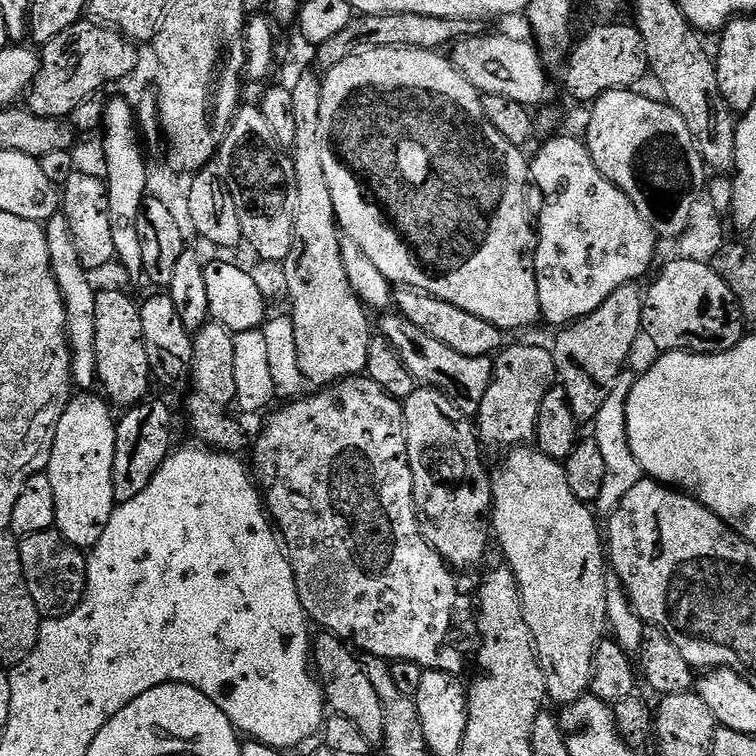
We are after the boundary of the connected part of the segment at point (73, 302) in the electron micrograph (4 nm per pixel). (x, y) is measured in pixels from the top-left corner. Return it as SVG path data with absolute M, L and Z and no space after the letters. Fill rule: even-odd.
M63 214L50 217L46 222L44 233L46 246L50 246L50 266L58 282L58 290L64 299L68 319L68 346L72 350L72 382L77 389L88 390L91 389L88 388L91 384L97 383L94 354L94 302L97 292L90 288L88 269L82 266L82 258L78 258L74 236L70 234L70 222L66 222Z

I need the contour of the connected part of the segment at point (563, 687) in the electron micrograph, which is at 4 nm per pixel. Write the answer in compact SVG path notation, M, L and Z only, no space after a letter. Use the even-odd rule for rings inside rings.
M517 446L507 453L508 456L500 464L496 477L490 480L490 528L494 533L494 540L500 543L504 551L506 567L514 574L514 578L520 587L520 601L526 618L526 626L530 626L530 634L534 638L536 653L540 659L540 665L546 678L548 687L548 700L551 703L567 706L576 700L582 699L592 687L592 667L594 666L594 654L600 641L605 639L608 628L608 611L606 610L606 578L609 569L606 567L606 540L602 535L602 528L596 525L597 513L589 505L574 498L574 490L570 490L570 478L566 478L566 470L563 463L546 454L542 454L532 446Z

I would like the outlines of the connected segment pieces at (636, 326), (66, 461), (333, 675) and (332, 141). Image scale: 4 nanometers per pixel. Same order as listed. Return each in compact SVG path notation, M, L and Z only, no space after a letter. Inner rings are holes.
M627 284L614 290L598 310L567 325L556 340L556 348L551 349L559 387L566 390L577 421L595 421L598 410L622 378L620 367L627 362L636 339L641 339L644 292L638 289L636 284Z
M76 394L68 401L66 410L56 427L54 450L50 454L50 462L46 469L54 489L55 531L60 533L63 540L81 550L95 548L98 538L102 538L102 534L110 522L110 514L117 506L114 498L114 482L112 481L117 421L114 416L112 420L111 410L113 411L113 409L107 399L101 398L99 395L97 395L98 397L88 395L92 394Z
M320 634L317 640L315 637L310 648L310 656L318 673L327 707L335 715L353 720L358 730L366 734L366 742L380 746L383 745L386 734L386 714L382 706L382 698L378 698L378 690L374 690L374 682L368 680L363 663L358 656L356 660L355 655L357 656L357 653L345 641L331 634Z
M379 48L354 54L346 62L327 69L322 90L322 170L330 182L330 198L334 198L336 220L343 233L362 248L363 253L378 266L378 270L393 286L415 288L427 296L438 298L483 318L490 326L511 334L519 328L541 323L536 277L537 229L534 216L528 213L528 184L530 188L530 160L492 125L486 116L482 93L463 76L447 55L439 51L427 52L417 48Z

